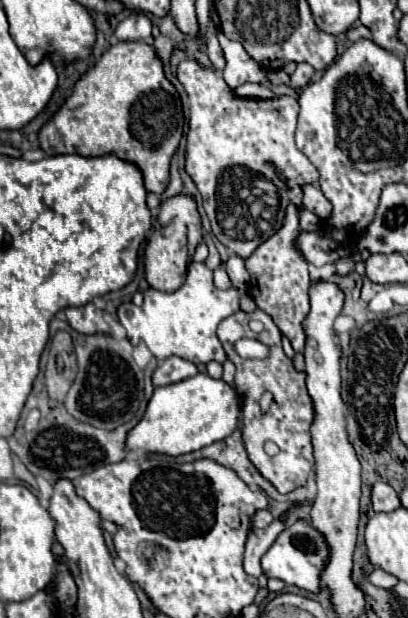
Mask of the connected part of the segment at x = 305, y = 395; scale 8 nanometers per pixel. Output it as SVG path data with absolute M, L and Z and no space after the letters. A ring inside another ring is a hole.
M239 310L237 314L225 318L219 324L217 336L227 352L227 358L235 364L237 372L235 372L235 390L241 398L241 432L243 432L243 444L247 450L249 460L253 462L253 466L261 472L261 476L265 480L269 480L277 492L281 494L289 494L291 490L305 486L315 462L313 462L313 448L311 448L311 434L309 434L309 426L313 424L313 400L309 398L309 392L305 390L305 372L295 370L293 360L285 356L283 348L281 348L281 338L279 338L279 330L273 324L273 320L263 312L263 310L255 310L251 314ZM249 320L261 320L265 330L257 336L251 334L247 330ZM241 338L259 338L263 344L267 344L269 348L269 356L263 360L255 360L255 358L241 358L235 352L235 342ZM263 392L271 392L273 394L273 402L269 406L267 412L261 410L259 398L263 396ZM271 440L279 446L279 454L277 456L269 456L263 446L265 442Z

